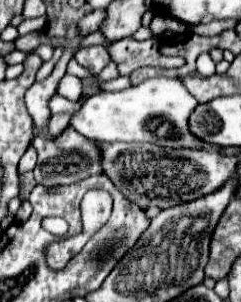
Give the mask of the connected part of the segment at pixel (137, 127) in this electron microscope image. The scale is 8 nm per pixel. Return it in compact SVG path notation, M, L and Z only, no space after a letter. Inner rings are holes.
M155 77L155 79L145 79L143 83L139 83L137 87L127 87L121 91L113 91L113 93L95 93L89 95L83 105L79 107L77 115L71 117L69 125L79 131L81 135L85 135L91 141L97 143L115 143L115 141L147 141L147 143L155 143L161 147L199 147L203 145L203 141L199 141L195 135L189 133L187 129L187 119L191 115L191 111L197 107L197 101L191 97L191 93L183 87L181 79L165 79L165 77ZM157 119L157 127L149 129L149 121Z

